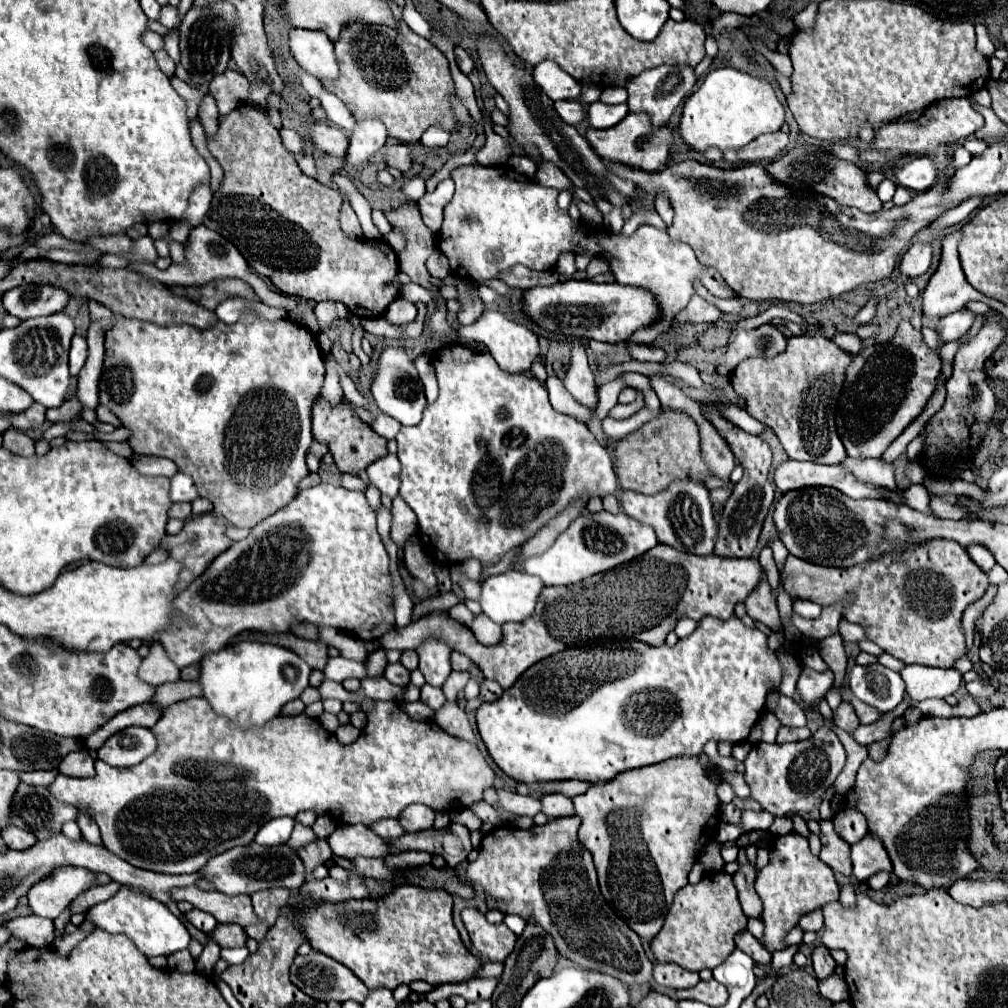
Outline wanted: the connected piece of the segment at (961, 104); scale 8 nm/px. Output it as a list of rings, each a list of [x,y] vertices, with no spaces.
[[[967,97],[943,99],[943,101],[937,101],[931,107],[927,107],[919,119],[883,123],[881,135],[877,135],[873,139],[873,145],[875,145],[875,149],[905,149],[909,155],[929,155],[935,159],[935,165],[941,171],[947,161],[947,143],[951,139],[955,143],[961,137],[973,135],[981,127],[983,127],[983,117],[971,107],[971,101]]]

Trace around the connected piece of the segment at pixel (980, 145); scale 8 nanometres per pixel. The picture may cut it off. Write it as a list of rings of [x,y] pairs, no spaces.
[[[967,139],[967,141],[963,143],[963,147],[965,147],[971,155],[981,155],[981,153],[987,149],[987,145],[989,145],[989,141],[985,141],[985,139]]]

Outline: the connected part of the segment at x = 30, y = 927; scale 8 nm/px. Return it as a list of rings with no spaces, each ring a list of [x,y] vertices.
[[[37,915],[17,917],[1,927],[5,927],[13,937],[25,941],[29,947],[49,947],[53,943],[53,921]]]

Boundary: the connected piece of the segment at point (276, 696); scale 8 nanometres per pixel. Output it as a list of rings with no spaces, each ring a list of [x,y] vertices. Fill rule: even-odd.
[[[237,641],[225,645],[219,653],[207,653],[199,661],[199,683],[203,699],[219,713],[227,717],[231,725],[239,729],[263,727],[267,721],[281,713],[281,707],[297,699],[309,685],[311,669],[293,651],[259,641]]]

